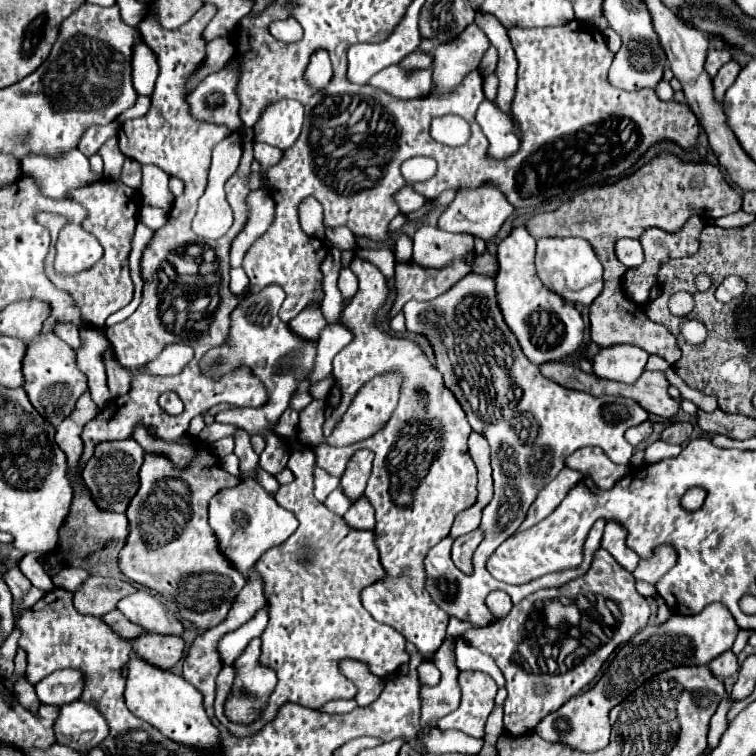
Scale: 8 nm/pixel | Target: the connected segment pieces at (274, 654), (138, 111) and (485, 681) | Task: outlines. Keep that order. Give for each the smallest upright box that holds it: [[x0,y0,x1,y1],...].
[[213,444,409,737],[119,95,151,121],[439,671,497,737]]

